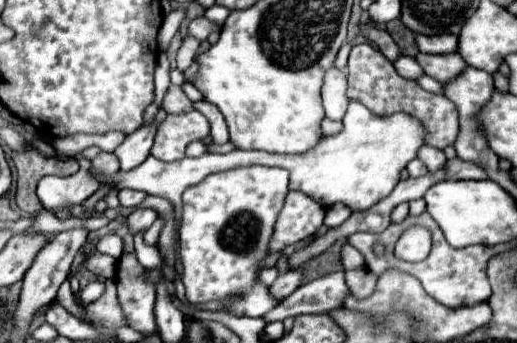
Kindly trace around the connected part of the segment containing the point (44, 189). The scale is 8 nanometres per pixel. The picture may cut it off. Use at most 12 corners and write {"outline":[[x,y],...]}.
{"outline":[[90,160],[68,178],[44,176],[38,198],[58,220],[100,188],[88,174]]}

